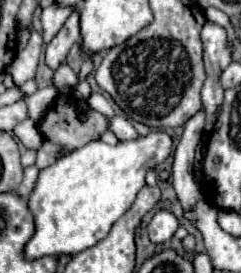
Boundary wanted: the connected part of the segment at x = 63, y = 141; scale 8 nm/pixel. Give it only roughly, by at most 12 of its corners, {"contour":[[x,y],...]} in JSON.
{"contour":[[56,99],[40,121],[42,137],[68,151],[108,131],[108,119]]}

